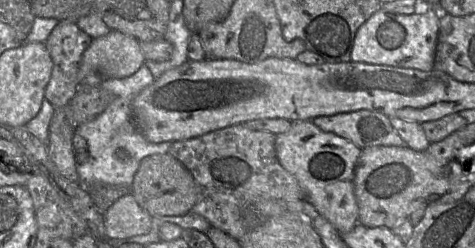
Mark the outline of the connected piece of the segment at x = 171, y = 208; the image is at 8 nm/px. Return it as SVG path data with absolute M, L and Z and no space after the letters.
M168 153L143 158L135 173L131 193L136 202L152 217L178 216L191 211L202 188L191 173L176 158Z

